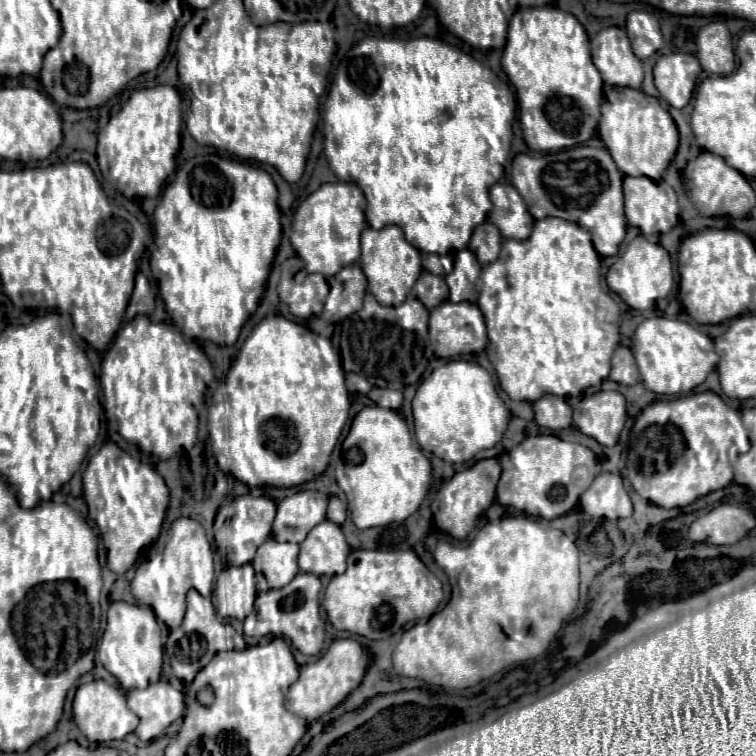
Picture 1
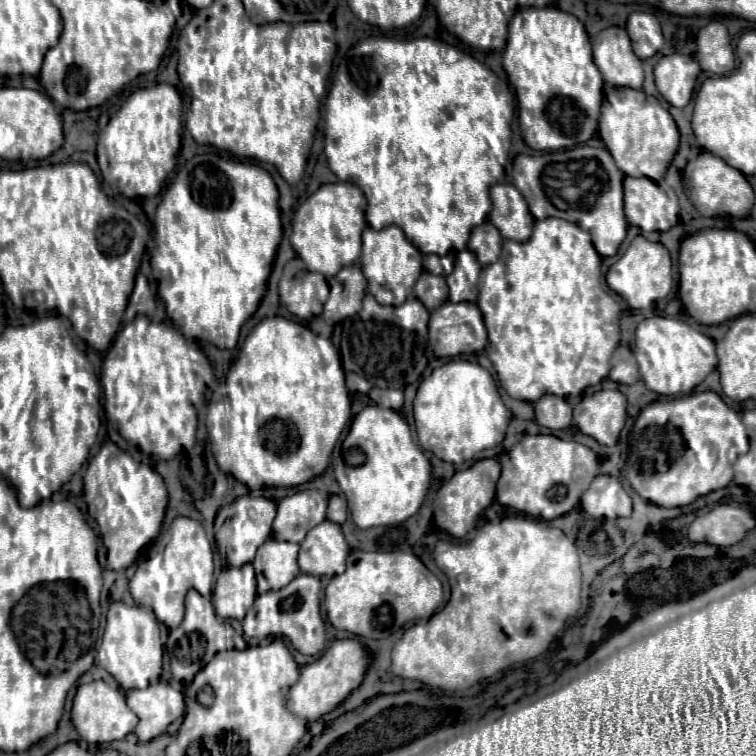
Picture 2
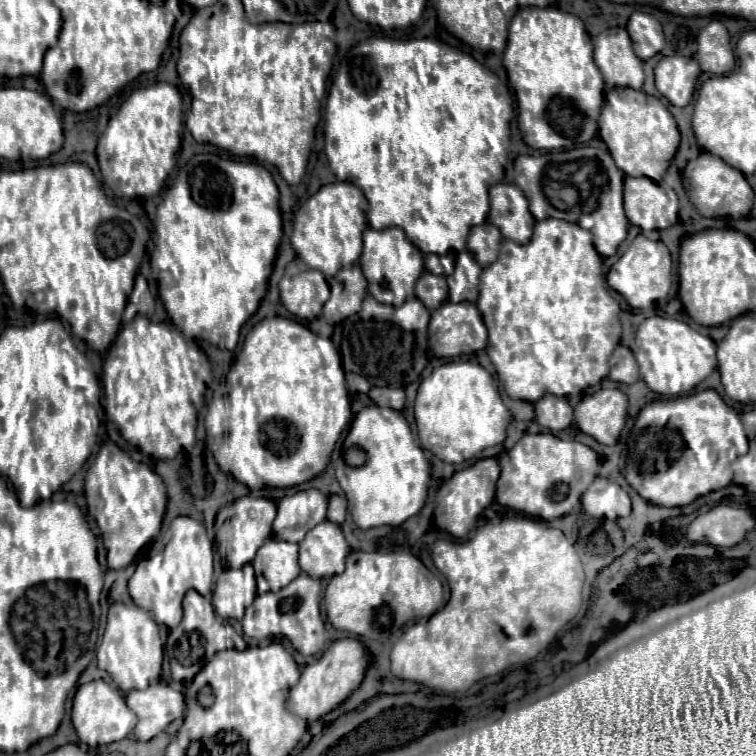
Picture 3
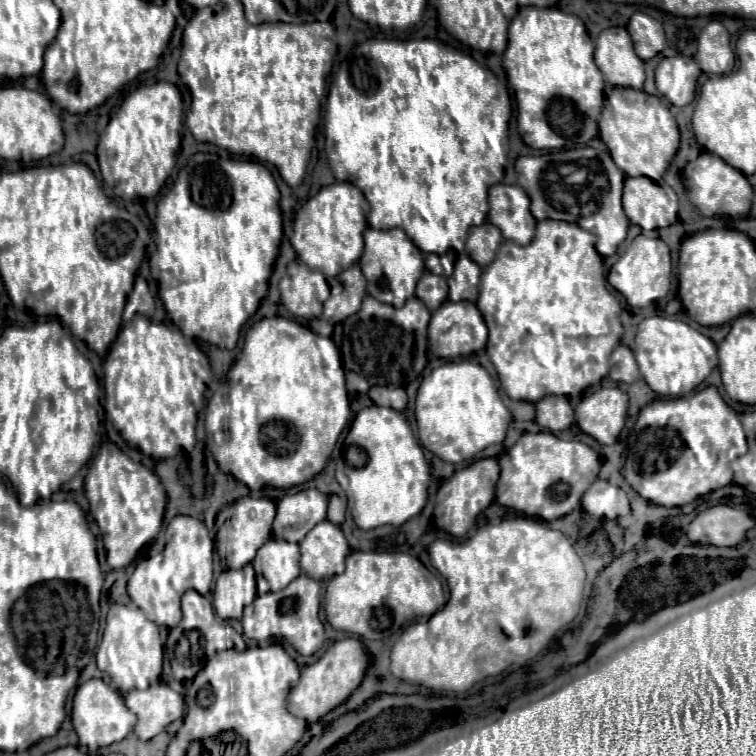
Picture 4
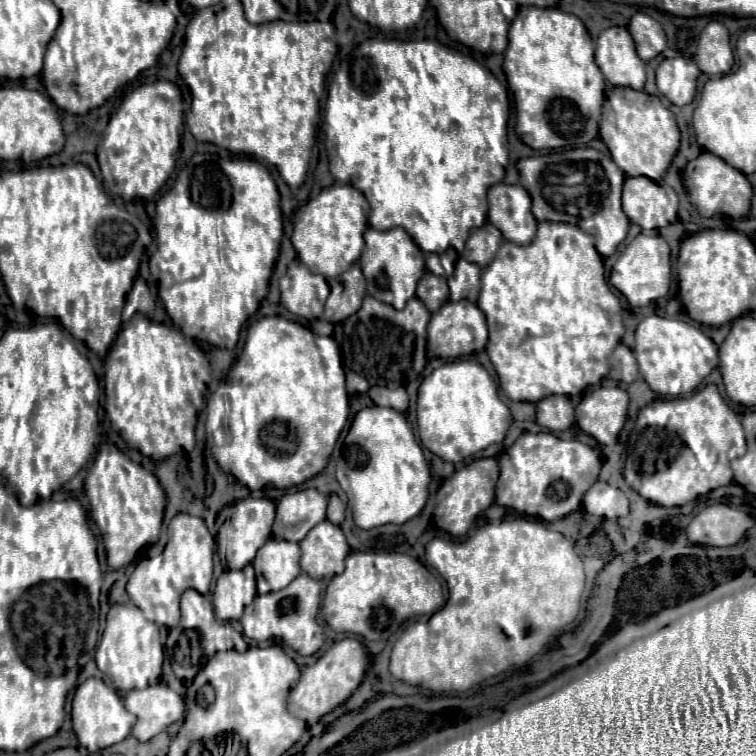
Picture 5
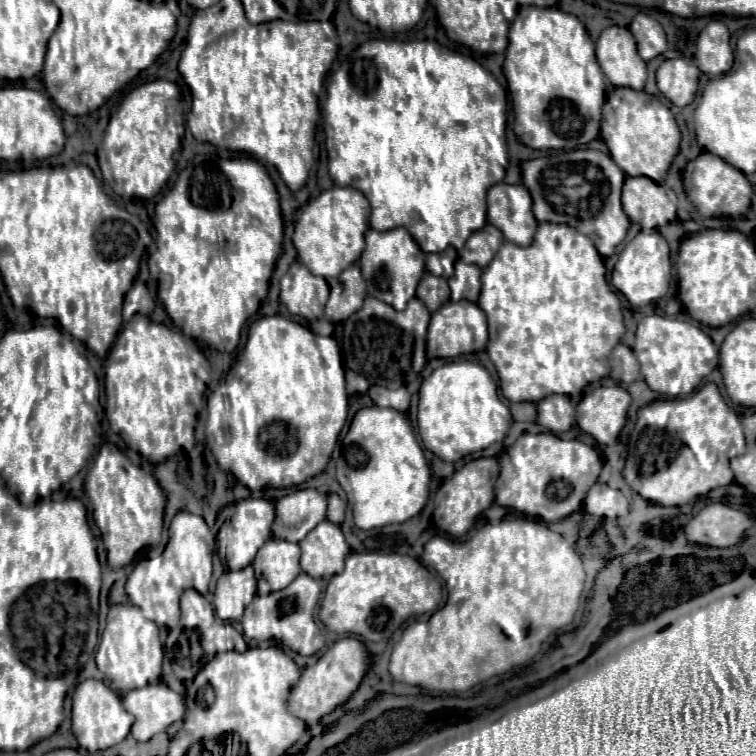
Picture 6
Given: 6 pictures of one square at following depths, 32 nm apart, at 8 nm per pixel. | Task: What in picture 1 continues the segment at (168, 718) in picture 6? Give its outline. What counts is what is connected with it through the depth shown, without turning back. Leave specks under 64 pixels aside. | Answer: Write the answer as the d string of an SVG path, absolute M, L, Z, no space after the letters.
M166 680L150 684L146 690L128 692L128 708L136 712L140 724L136 736L142 742L154 740L184 714L184 696Z

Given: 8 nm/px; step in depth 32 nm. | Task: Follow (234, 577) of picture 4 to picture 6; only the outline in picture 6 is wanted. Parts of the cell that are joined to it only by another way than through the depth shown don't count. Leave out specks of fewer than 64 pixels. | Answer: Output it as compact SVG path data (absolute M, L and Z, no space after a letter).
M252 566L238 572L224 572L214 592L214 612L222 620L240 620L244 608L256 594L256 578Z

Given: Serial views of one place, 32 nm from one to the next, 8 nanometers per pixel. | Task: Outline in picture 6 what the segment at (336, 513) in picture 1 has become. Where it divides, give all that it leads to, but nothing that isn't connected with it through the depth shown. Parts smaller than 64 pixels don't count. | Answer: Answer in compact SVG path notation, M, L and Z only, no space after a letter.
M330 494L328 496L328 520L332 520L334 524L342 524L344 520L344 512L346 512L346 502L340 500L338 494Z

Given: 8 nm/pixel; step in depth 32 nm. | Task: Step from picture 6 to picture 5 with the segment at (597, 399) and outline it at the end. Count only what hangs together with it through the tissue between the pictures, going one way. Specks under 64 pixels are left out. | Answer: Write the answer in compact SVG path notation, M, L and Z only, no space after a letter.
M618 386L588 392L575 408L576 424L600 444L614 444L626 422L628 402L628 392Z

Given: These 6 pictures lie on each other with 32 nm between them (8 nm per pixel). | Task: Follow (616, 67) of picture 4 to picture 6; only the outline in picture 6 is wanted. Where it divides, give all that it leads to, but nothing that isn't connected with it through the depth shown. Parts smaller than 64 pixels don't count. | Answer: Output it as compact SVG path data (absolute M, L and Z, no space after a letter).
M610 26L596 42L596 58L614 86L642 90L646 84L646 62L636 52L636 40L628 28Z

